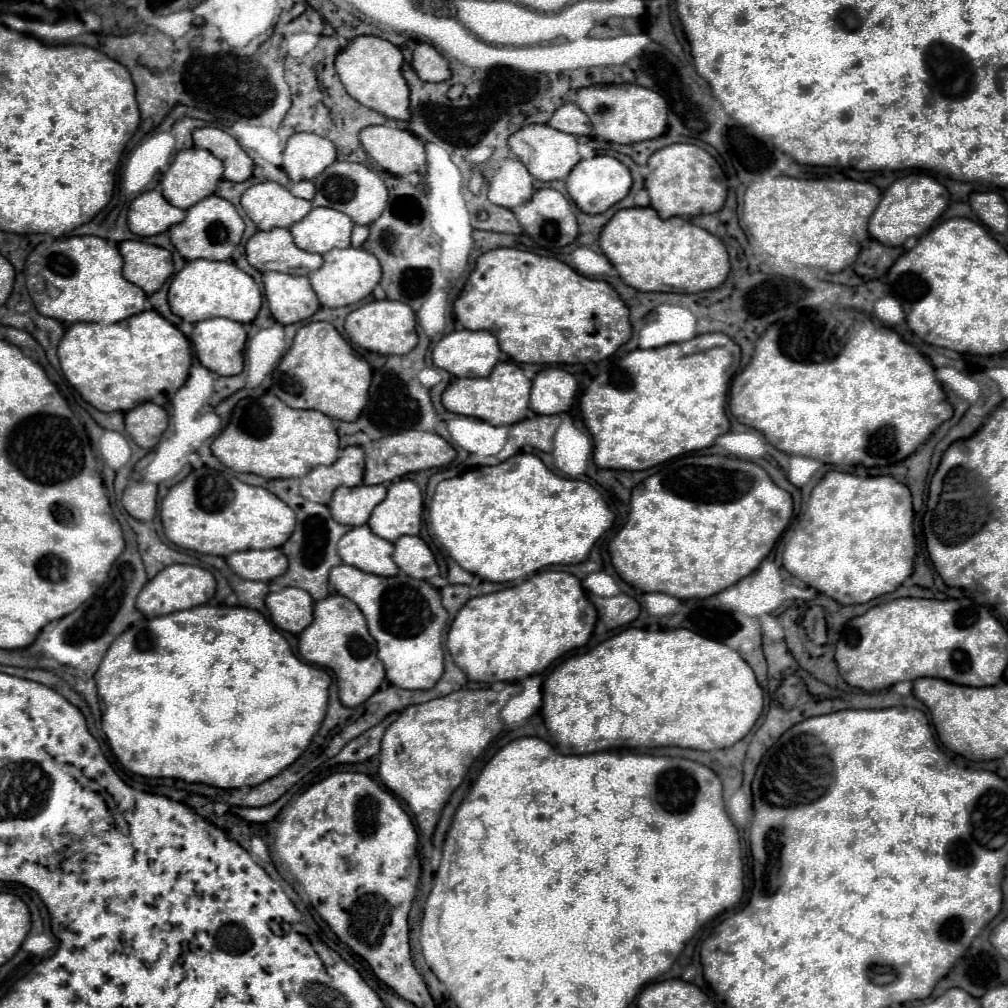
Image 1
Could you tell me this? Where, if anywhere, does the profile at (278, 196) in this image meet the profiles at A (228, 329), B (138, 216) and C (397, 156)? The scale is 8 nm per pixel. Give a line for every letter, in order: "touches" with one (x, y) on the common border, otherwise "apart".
A: apart
B: apart
C: apart

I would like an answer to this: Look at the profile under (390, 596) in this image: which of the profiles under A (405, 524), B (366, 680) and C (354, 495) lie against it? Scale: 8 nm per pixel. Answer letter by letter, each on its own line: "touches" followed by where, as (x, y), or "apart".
A: apart
B: touches (362, 614)
C: apart

